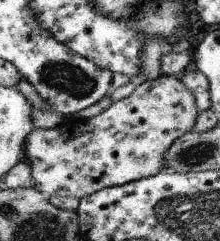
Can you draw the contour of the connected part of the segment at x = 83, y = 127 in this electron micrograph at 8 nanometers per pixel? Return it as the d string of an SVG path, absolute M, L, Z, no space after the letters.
M160 75L137 85L125 99L115 101L91 119L64 119L60 126L33 128L25 137L23 159L32 168L33 188L46 197L81 200L110 186L165 172L163 153L185 133L191 132L198 112L193 95L177 76Z

